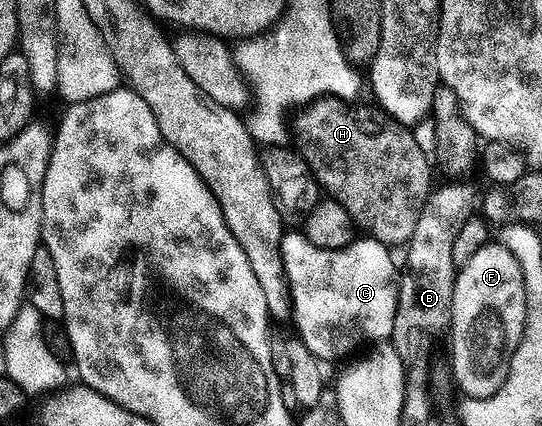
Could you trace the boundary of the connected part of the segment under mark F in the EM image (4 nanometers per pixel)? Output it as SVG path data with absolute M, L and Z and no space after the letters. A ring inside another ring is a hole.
M488 243L457 270L452 291L450 369L463 398L488 399L504 387L512 355L526 326L526 288L520 263L508 247Z

